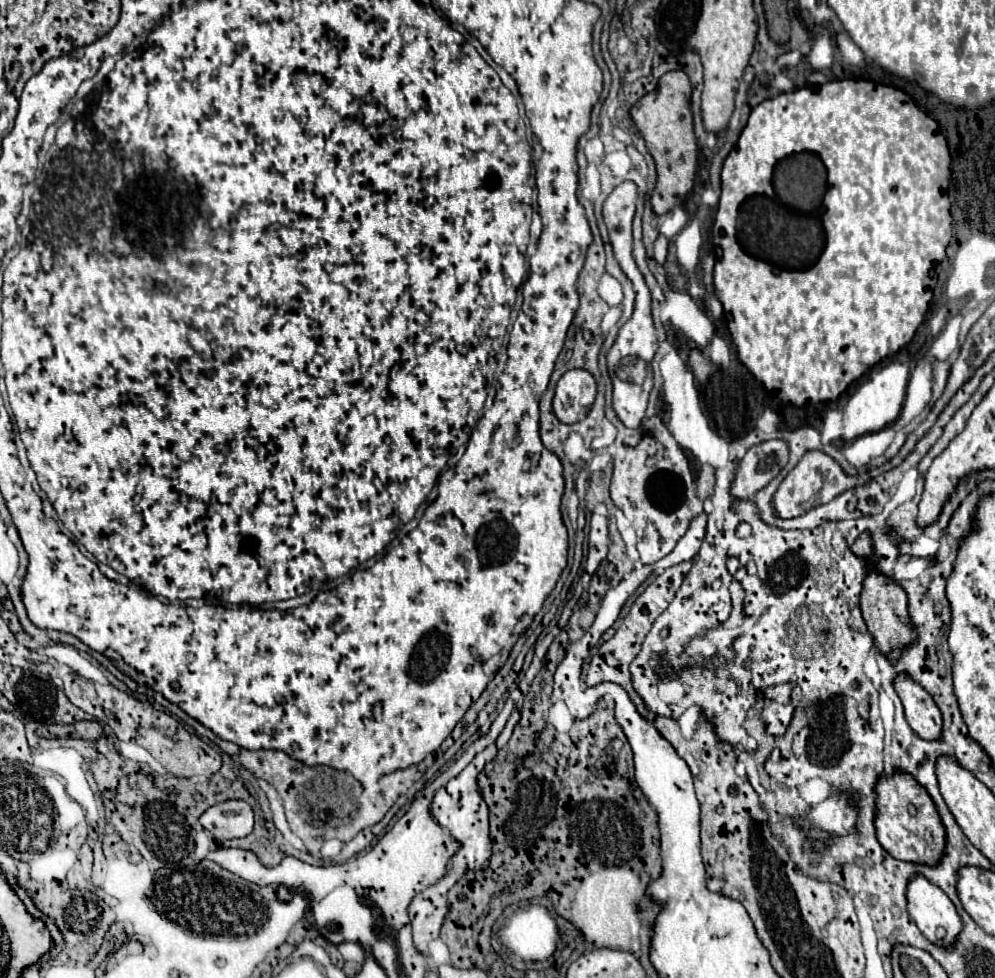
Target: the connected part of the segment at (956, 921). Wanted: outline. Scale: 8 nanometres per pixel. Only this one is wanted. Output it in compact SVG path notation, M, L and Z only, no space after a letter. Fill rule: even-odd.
M917 875L907 887L907 909L919 931L931 941L939 943L937 933L945 933L945 943L953 945L957 935L963 931L963 921L949 901L949 897L923 875Z

